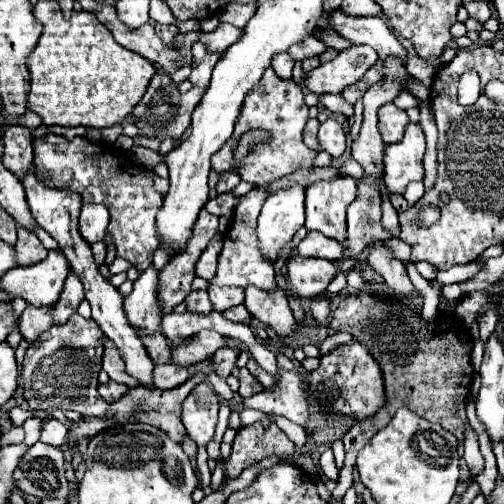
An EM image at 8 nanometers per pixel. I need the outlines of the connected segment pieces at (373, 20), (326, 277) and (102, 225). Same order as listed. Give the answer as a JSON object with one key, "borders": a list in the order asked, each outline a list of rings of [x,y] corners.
{"borders":[[[[335,10],[331,16],[331,26],[337,34],[341,34],[351,44],[369,44],[377,50],[381,60],[387,60],[387,56],[399,58],[403,64],[407,64],[407,48],[397,40],[393,30],[387,26],[387,22],[381,16],[369,16],[369,18],[351,18],[343,12]]],[[[295,256],[287,260],[287,284],[299,300],[311,300],[323,294],[329,282],[335,278],[331,260]]],[[[93,202],[83,204],[79,218],[79,232],[89,244],[103,240],[107,224],[109,224],[109,210],[103,204]]]]}

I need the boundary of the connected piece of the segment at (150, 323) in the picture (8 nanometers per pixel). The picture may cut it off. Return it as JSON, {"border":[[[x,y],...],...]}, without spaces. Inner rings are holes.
{"border":[[[151,264],[133,282],[133,292],[125,298],[125,312],[129,324],[139,326],[145,332],[155,332],[163,318],[157,284],[159,284],[159,270]]]}

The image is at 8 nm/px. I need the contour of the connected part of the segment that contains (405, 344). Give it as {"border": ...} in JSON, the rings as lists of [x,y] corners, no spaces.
{"border":[[[361,292],[357,296],[347,296],[339,304],[339,308],[333,312],[331,324],[337,332],[351,332],[355,340],[371,348],[371,354],[383,370],[387,394],[387,402],[377,414],[365,422],[355,424],[343,436],[347,458],[332,492],[332,499],[341,501],[353,486],[352,472],[357,452],[371,440],[375,432],[379,432],[389,422],[389,418],[399,408],[407,406],[417,416],[441,424],[445,430],[463,440],[463,426],[467,420],[465,404],[475,370],[469,356],[473,350],[469,328],[451,312],[439,312],[437,322],[425,322],[413,304],[405,304],[393,296],[375,296],[373,292]]]}

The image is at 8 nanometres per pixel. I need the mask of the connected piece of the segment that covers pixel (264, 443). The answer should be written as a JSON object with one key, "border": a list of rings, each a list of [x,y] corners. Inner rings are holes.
{"border":[[[269,416],[267,428],[257,422],[259,428],[241,426],[237,430],[231,456],[225,460],[225,472],[229,478],[237,478],[245,466],[259,462],[265,456],[291,456],[295,452],[295,444],[279,430],[279,426]]]}

